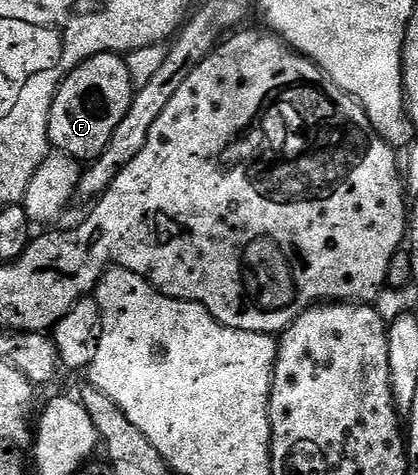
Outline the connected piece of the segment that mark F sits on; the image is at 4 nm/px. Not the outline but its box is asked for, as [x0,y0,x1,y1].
[45,52,133,162]

